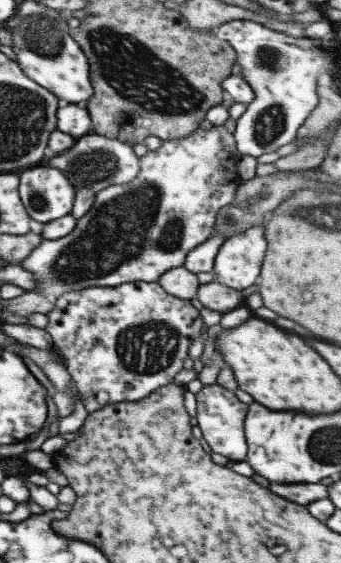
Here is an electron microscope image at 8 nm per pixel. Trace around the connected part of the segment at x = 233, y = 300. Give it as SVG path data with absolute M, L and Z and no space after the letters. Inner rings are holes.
M213 279L211 282L200 284L197 287L195 299L200 301L203 307L223 314L233 310L238 305L240 293Z

